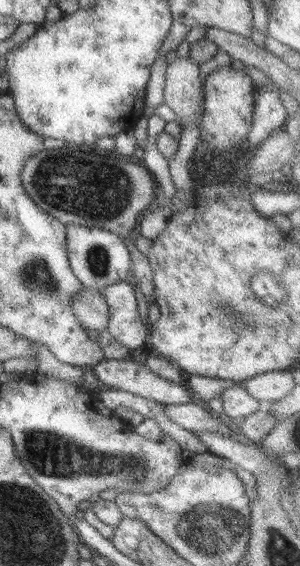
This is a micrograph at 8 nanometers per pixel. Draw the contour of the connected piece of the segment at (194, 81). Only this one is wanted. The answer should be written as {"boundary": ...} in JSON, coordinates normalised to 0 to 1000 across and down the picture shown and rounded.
{"boundary":[[[587,101],[553,120],[553,141],[547,150],[547,182],[557,184],[593,205],[593,216],[610,221],[627,216],[653,217],[667,226],[667,214],[680,201],[677,138],[663,124],[663,113],[633,101]]]}

